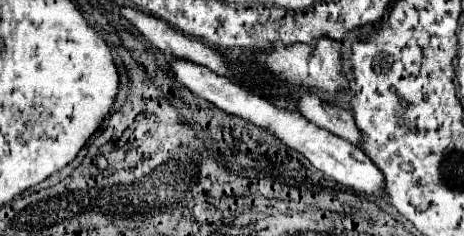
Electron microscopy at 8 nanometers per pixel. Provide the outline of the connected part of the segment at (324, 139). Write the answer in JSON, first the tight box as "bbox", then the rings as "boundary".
{"bbox":[171,58,383,194],"boundary":[[[175,58],[175,60],[171,60],[171,70],[175,72],[175,78],[179,80],[179,84],[187,86],[193,94],[209,100],[211,104],[215,104],[217,108],[221,108],[227,114],[239,116],[239,118],[243,118],[243,120],[267,130],[269,134],[279,138],[289,150],[293,150],[297,154],[301,154],[303,158],[307,158],[317,170],[321,170],[329,178],[333,178],[333,180],[337,180],[337,182],[341,182],[345,186],[351,186],[351,188],[355,188],[359,192],[365,192],[365,194],[381,192],[383,176],[381,176],[379,168],[375,168],[375,164],[363,154],[363,150],[359,146],[355,146],[355,144],[351,144],[351,142],[347,142],[343,138],[337,138],[329,130],[317,128],[315,124],[305,120],[301,114],[285,110],[285,108],[279,108],[279,106],[271,104],[267,98],[263,98],[261,94],[257,94],[253,90],[247,90],[247,88],[231,82],[229,78],[217,76],[211,70],[205,70],[199,64]]]}

